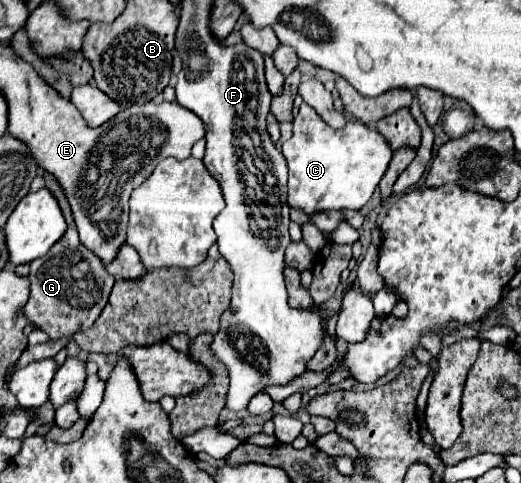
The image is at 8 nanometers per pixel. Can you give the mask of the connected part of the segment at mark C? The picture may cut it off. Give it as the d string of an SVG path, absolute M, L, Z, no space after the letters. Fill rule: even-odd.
M305 102L301 104L297 118L293 118L293 136L281 150L289 164L287 204L301 208L307 214L341 208L361 210L373 196L393 156L389 142L385 142L377 130L371 130L361 122L347 122L341 130L333 130Z

